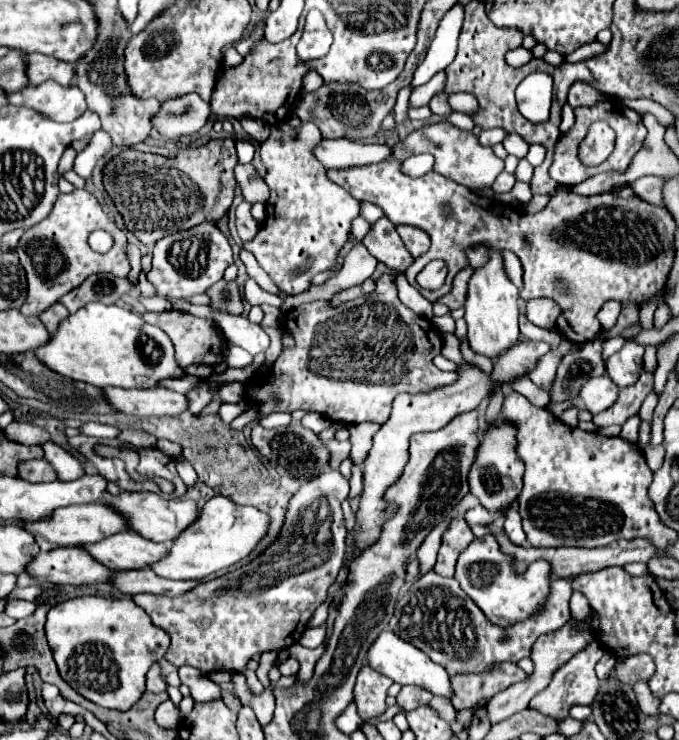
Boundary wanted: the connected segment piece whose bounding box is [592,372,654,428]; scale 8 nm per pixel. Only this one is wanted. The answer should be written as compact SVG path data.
M642 372L638 382L634 386L620 388L620 396L618 396L616 404L612 408L608 408L606 412L596 414L592 422L598 428L612 426L612 424L620 424L622 426L628 418L640 414L640 406L642 406L644 398L652 392L652 388L654 388L654 376Z

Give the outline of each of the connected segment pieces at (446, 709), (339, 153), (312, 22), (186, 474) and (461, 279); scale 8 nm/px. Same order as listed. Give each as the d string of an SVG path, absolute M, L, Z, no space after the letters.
M434 696L432 700L430 700L430 706L448 722L448 724L452 724L454 722L454 714L456 714L456 710L454 710L454 706L450 704L450 700L440 700L440 696Z
M350 138L338 140L320 140L314 148L314 156L326 168L346 168L346 166L362 166L386 160L392 156L392 146L386 144L362 144Z
M310 10L306 16L306 22L309 20L309 27L304 26L304 31L300 42L298 42L298 58L300 62L308 62L326 54L318 54L318 50L326 50L332 44L332 34L322 18L320 12Z
M180 458L180 460L176 460L176 470L188 486L194 486L196 482L198 482L198 474L196 474L196 470L188 463L184 458Z
M466 266L462 268L456 276L454 276L454 284L452 284L452 290L448 294L444 294L440 300L436 300L438 304L444 304L448 306L450 310L454 308L462 308L464 306L464 300L466 300L466 290L468 290L468 280L472 276L472 268Z

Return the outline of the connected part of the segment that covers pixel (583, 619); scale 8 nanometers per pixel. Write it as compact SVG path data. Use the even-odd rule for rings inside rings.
M580 592L572 594L572 598L570 598L570 610L572 610L572 618L576 620L576 624L586 624L588 622L590 606L588 606L588 600Z

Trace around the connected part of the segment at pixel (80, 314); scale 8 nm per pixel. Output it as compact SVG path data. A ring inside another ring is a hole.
M82 306L76 314L64 318L48 344L42 344L34 354L38 360L44 360L52 372L60 372L60 376L86 384L96 384L98 388L154 388L164 378L184 376L182 368L174 362L170 338L160 328L146 324L142 316L120 306Z

